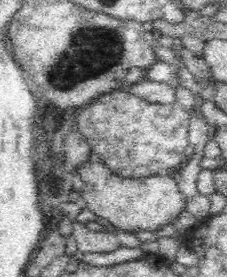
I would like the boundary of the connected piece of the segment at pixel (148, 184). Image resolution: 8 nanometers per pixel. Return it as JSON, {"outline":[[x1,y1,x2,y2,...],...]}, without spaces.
{"outline":[[94,157,79,166,76,172,84,183,80,202,118,230,156,233,161,227,175,223,177,216,186,209,187,201,181,194,173,173,166,177,157,174,141,179,126,179]]}

